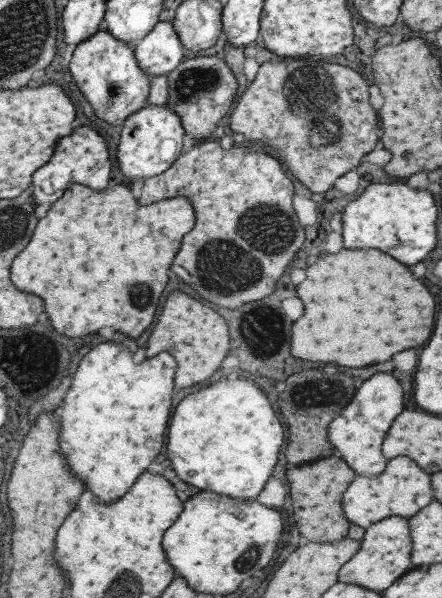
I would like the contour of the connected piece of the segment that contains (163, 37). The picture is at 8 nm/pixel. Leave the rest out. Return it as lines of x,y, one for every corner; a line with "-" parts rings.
170,20
158,21
147,35
133,44
132,51
149,81
155,75
169,73
187,56

